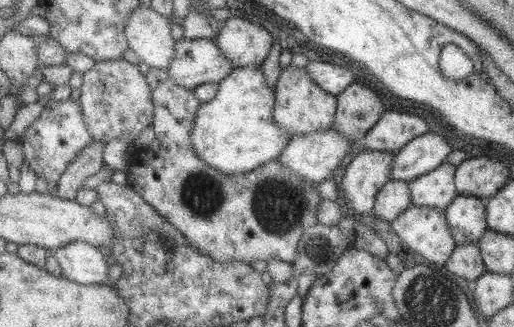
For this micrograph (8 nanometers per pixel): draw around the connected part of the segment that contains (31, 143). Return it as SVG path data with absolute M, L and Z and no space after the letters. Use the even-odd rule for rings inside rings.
M77 94L66 101L47 104L39 118L26 128L19 140L24 144L25 162L34 169L37 176L44 178L48 184L58 182L68 164L93 141Z

